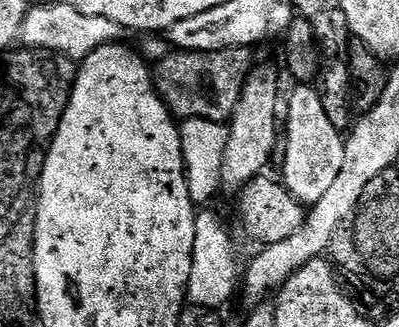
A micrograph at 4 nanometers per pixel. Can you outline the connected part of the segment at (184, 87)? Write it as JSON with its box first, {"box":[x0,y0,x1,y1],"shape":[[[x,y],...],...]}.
{"box":[155,49,254,122],"shape":[[[224,49],[210,53],[173,51],[170,54],[155,65],[155,84],[174,118],[202,117],[208,121],[228,122],[254,64],[252,52],[249,49]]]}

